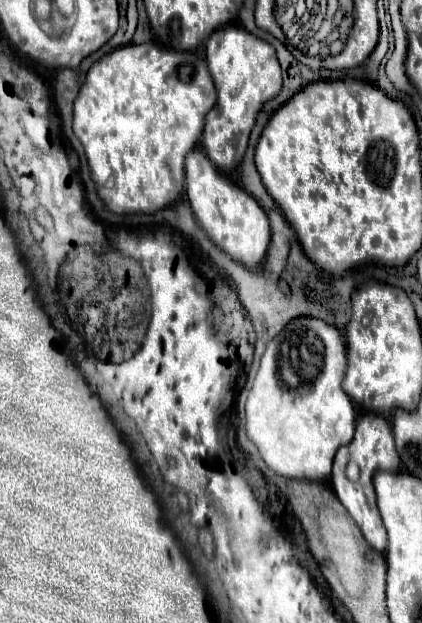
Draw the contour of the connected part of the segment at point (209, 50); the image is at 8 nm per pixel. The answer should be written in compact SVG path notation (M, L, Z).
M224 26L210 34L206 42L206 62L218 90L218 102L206 116L202 146L220 172L230 172L242 162L250 130L264 102L282 90L282 70L274 48L242 26Z

